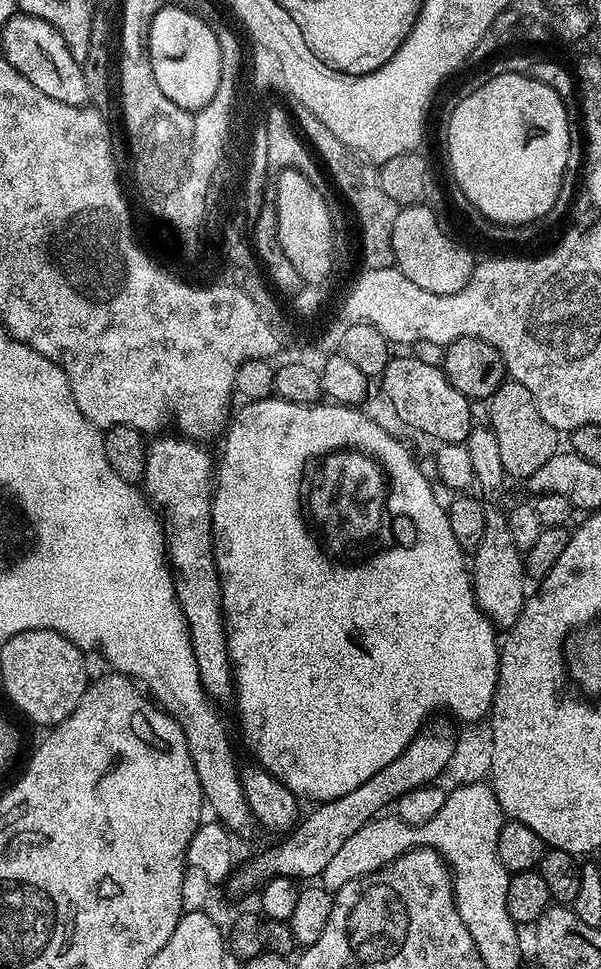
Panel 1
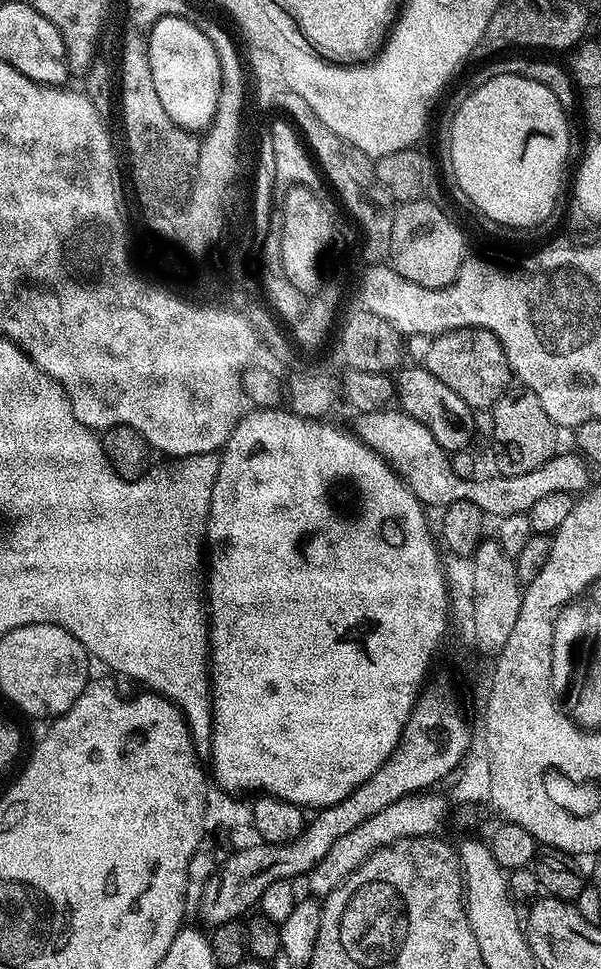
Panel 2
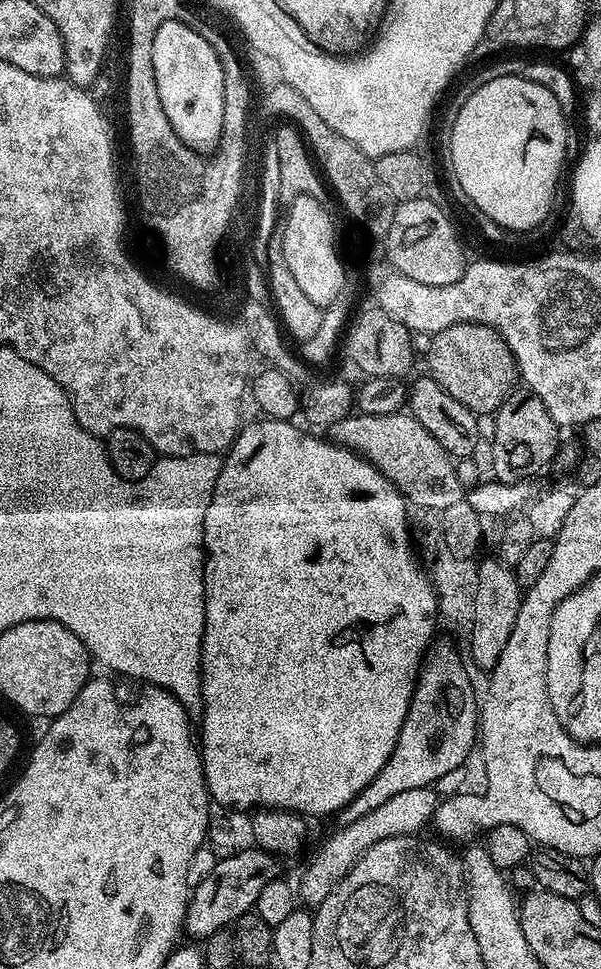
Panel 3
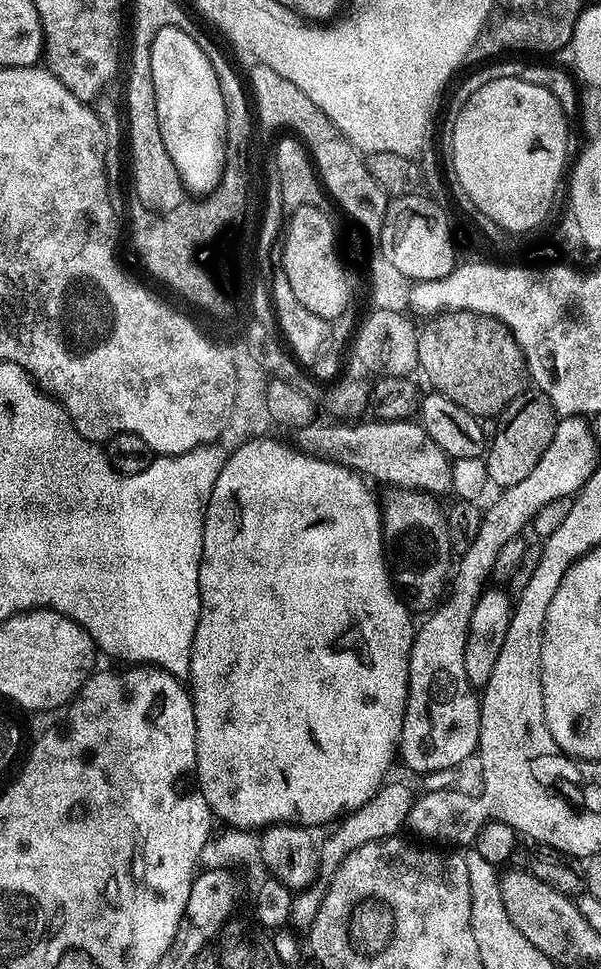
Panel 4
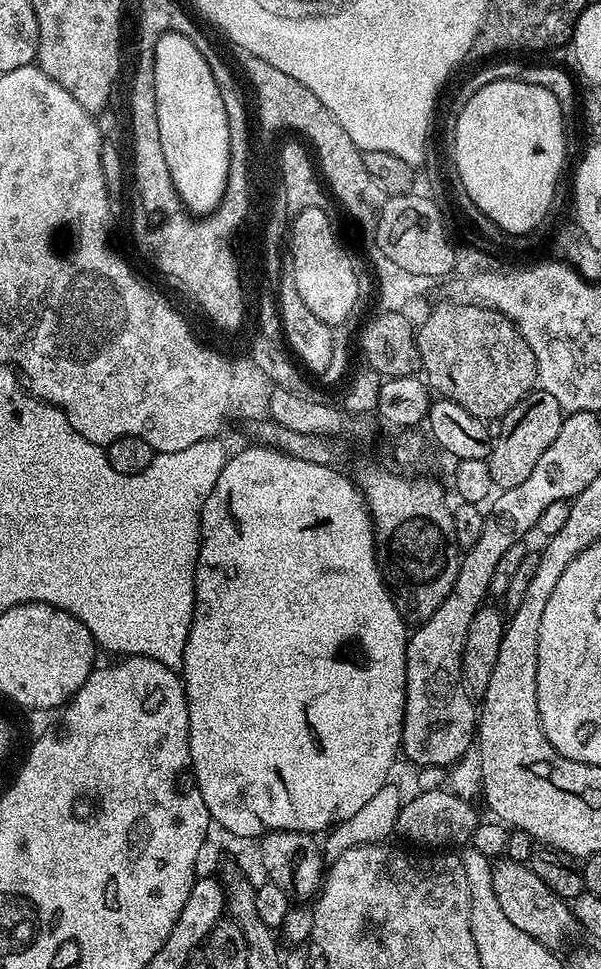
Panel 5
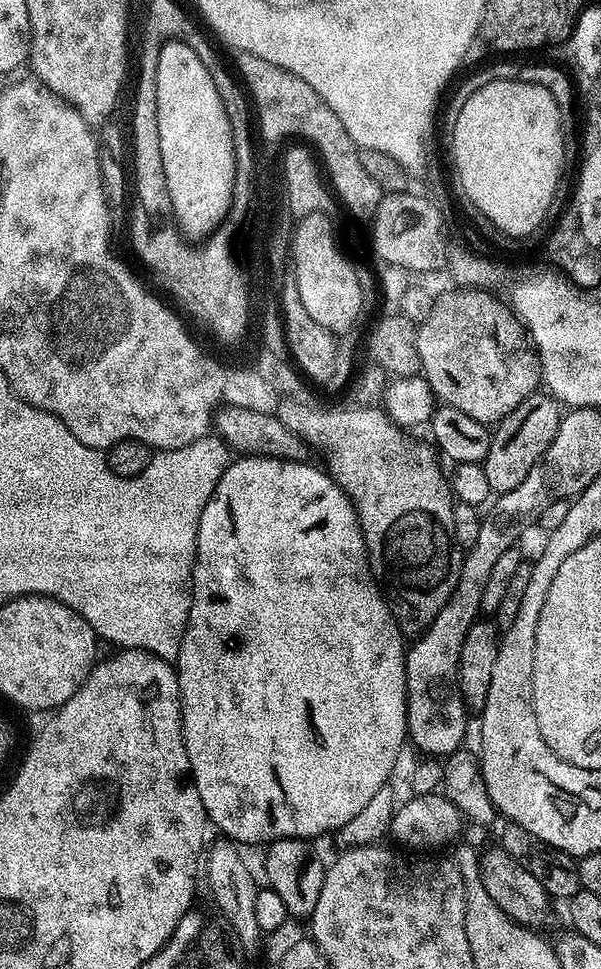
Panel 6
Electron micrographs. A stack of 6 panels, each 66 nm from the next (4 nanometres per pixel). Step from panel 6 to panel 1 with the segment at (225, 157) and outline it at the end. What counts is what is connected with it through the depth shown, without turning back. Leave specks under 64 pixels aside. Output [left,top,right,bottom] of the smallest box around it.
[148,6,220,114]

